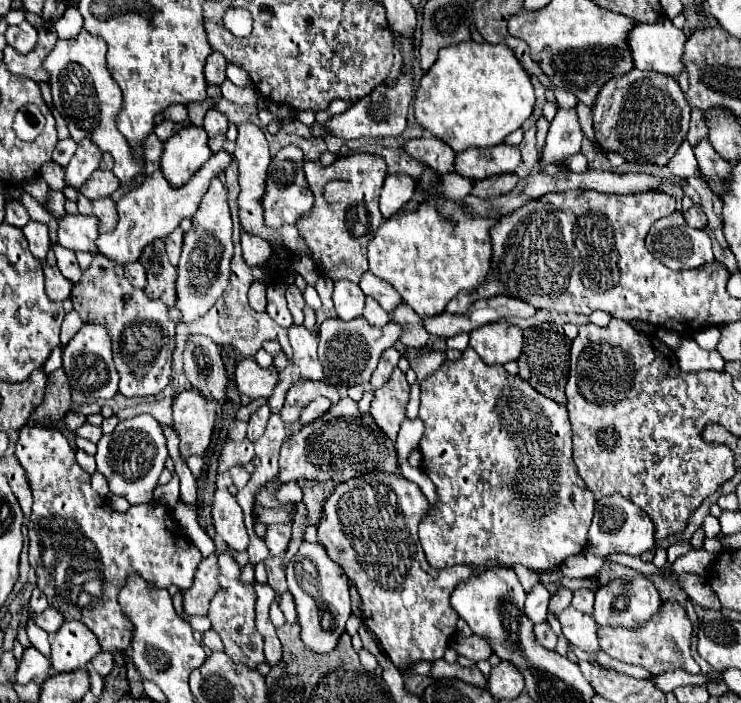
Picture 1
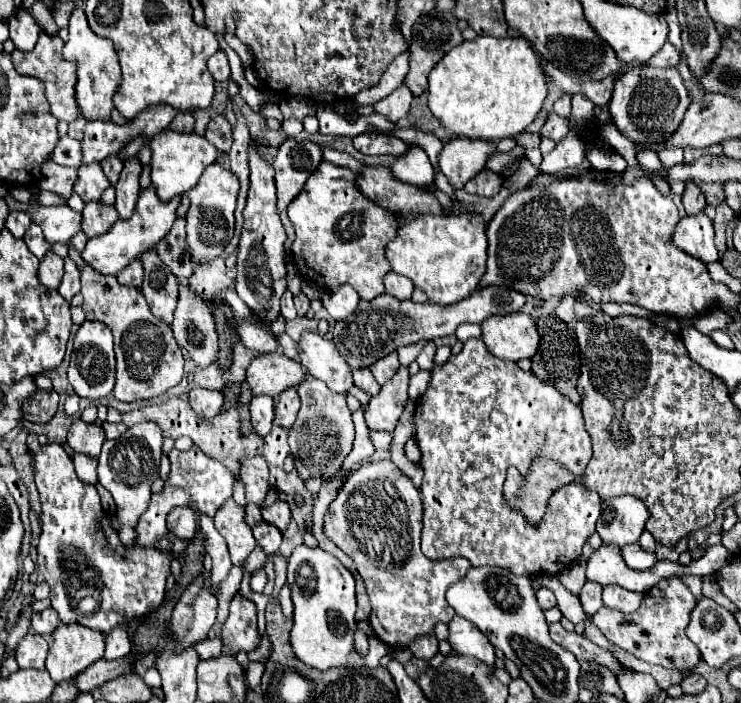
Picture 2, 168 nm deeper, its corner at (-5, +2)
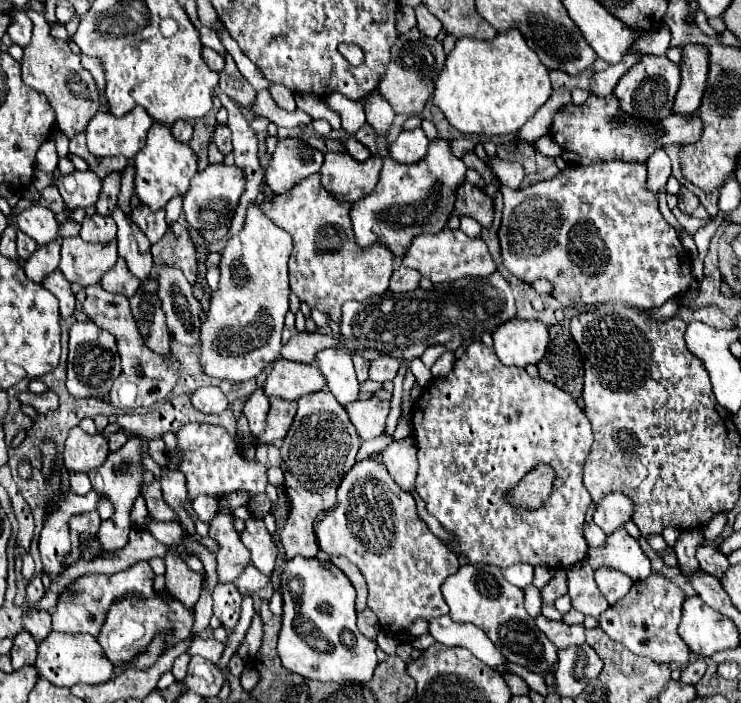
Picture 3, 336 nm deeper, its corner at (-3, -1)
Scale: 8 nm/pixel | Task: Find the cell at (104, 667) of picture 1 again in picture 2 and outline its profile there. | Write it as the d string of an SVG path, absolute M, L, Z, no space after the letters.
M115 626L105 636L105 660L117 660L131 652L131 638L125 626Z

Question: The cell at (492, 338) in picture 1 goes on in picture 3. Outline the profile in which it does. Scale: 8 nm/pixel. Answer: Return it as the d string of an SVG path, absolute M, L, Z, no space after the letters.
M513 319L493 333L493 347L503 365L527 367L539 363L549 341L547 327L537 319Z

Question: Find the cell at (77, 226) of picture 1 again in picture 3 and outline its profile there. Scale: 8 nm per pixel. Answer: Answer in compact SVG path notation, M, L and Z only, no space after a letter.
M33 205L25 209L13 219L13 223L19 227L19 231L33 237L39 245L55 241L61 227L61 223L55 219L55 213L51 209L45 209L43 205Z

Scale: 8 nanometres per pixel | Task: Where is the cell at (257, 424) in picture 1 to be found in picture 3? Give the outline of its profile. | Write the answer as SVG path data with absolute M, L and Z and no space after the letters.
M257 389L243 407L245 417L249 419L249 429L257 437L265 431L265 415L269 413L269 399L263 395L263 389Z

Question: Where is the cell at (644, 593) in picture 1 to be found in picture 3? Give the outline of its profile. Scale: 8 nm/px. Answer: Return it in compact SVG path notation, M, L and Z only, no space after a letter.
M605 567L595 571L595 581L597 581L601 593L605 595L605 599L609 601L609 605L613 605L621 597L625 597L633 585L633 581L629 577L625 577L625 573L621 573L617 569L605 569Z

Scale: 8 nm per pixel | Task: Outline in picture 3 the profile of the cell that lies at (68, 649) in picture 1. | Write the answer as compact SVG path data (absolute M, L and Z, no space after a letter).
M51 633L45 641L39 643L39 655L35 661L35 667L39 669L41 677L51 681L53 685L73 687L77 683L105 683L113 679L113 665L105 659L105 653L101 651L101 645L91 635L69 635L69 633Z

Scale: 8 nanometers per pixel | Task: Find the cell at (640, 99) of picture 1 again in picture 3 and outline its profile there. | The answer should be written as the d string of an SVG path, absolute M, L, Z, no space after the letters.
M647 57L641 63L637 63L635 67L629 69L629 73L625 73L617 87L615 87L615 97L619 99L619 107L621 111L625 111L627 115L637 115L637 119L641 121L649 121L649 123L657 123L657 119L665 119L667 115L671 115L673 111L673 103L675 103L675 95L679 89L679 67L675 63L671 63L667 57Z

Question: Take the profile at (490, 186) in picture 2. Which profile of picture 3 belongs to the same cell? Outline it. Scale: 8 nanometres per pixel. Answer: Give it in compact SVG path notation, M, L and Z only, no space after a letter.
M465 181L457 189L455 209L461 215L469 215L469 217L477 219L483 227L489 227L493 221L493 199L483 189L471 185L469 181Z

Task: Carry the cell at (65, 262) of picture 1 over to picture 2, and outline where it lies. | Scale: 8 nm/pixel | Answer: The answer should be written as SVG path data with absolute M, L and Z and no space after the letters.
M67 256L65 258L65 274L63 274L63 278L61 278L61 284L59 284L59 294L67 300L67 302L71 302L71 298L79 292L79 270L77 270L77 266L75 266L75 262Z

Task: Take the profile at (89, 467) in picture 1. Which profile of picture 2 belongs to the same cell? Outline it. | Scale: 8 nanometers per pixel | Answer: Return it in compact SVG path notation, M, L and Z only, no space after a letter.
M75 454L73 458L73 464L75 464L75 472L77 472L77 478L85 484L97 484L97 460L91 460L89 456L83 456L83 454Z

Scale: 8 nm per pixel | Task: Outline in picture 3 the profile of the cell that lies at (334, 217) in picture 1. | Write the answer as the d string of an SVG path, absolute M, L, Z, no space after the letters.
M315 173L297 183L289 193L277 195L273 203L263 201L261 209L293 235L293 253L289 257L291 291L309 307L329 313L339 321L341 305L349 299L363 301L369 295L383 295L393 273L393 253L383 243L357 247L353 225L349 221L349 203L339 203L321 187L321 175Z

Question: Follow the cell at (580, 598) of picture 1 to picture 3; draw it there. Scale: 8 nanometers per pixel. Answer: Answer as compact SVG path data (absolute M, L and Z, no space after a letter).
M581 561L567 569L567 583L569 583L569 597L573 609L581 611L583 615L599 617L607 607L607 599L601 595L595 579L593 579L593 567L589 563Z

